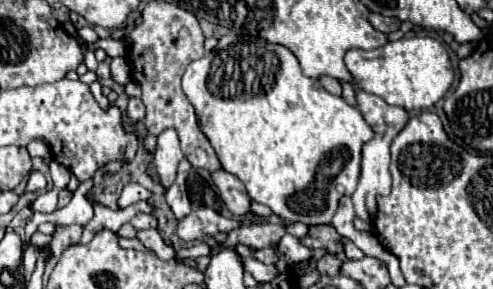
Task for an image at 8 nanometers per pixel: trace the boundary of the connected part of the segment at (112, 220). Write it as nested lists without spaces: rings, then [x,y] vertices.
[[[87,195],[87,199],[91,201],[93,209],[95,209],[95,215],[93,215],[93,219],[85,225],[85,231],[83,231],[83,237],[81,237],[83,243],[89,243],[89,239],[93,239],[93,235],[95,235],[97,231],[109,229],[109,231],[117,233],[119,227],[121,227],[123,223],[129,223],[137,213],[151,213],[151,211],[153,211],[153,207],[151,207],[147,201],[139,201],[139,203],[135,203],[133,207],[127,207],[127,209],[121,209],[121,211],[113,211],[113,209],[109,209],[109,207],[97,203],[93,195]]]

